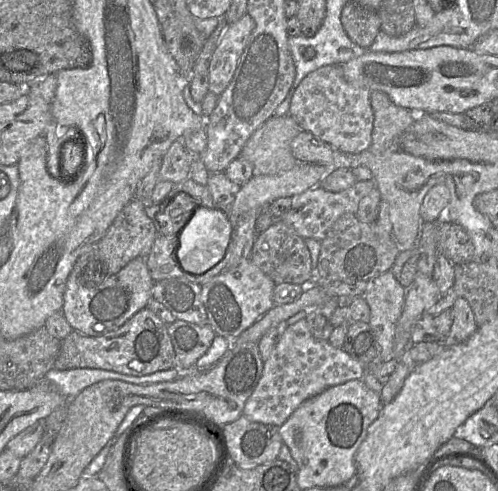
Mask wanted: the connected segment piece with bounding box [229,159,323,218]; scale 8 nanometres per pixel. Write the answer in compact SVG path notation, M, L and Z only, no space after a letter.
M297 159L296 165L289 171L276 175L254 175L246 184L240 186L236 198L230 208L232 218L238 218L242 214L257 208L264 208L279 198L292 198L293 196L315 187L323 170L315 167L313 163Z

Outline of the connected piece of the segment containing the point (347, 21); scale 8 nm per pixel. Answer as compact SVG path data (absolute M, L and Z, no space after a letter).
M351 1L344 6L341 21L349 38L365 49L370 48L381 31L378 11Z

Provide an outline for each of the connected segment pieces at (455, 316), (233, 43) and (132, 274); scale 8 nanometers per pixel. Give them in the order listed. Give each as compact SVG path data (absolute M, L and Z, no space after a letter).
M457 298L450 309L450 313L452 315L452 326L449 335L445 338L443 343L438 343L444 345L444 347L449 347L465 342L475 333L478 328L474 312L465 299Z
M246 13L229 26L209 60L209 90L218 97L231 82L254 27L253 18Z
M95 246L77 259L66 282L62 307L62 313L73 330L87 336L101 336L117 330L138 311L146 308L153 298L152 288L155 283L145 258L137 258L118 273L104 277L99 269L87 273L86 266L95 260L99 260Z

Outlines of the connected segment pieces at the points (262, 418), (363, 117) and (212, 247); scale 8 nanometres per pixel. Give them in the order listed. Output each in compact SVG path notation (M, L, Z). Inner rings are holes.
M300 319L287 326L270 357L264 362L263 374L246 401L243 415L251 421L279 427L307 399L329 387L361 380L363 375L364 367L358 361L342 348L314 338L306 319Z
M340 65L323 66L305 76L295 88L288 115L293 117L302 129L332 147L344 153L358 154L370 149L372 145L374 114L370 101L371 91L365 85L347 81Z
M197 207L178 235L176 257L181 267L192 274L202 275L225 257L232 239L233 227L227 213L219 208Z

